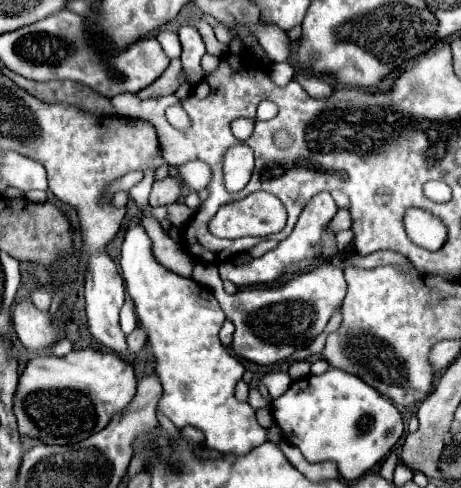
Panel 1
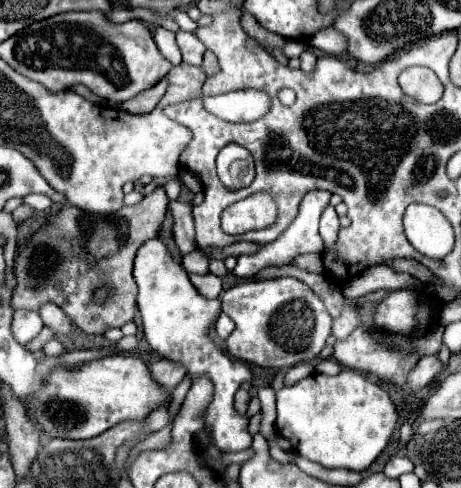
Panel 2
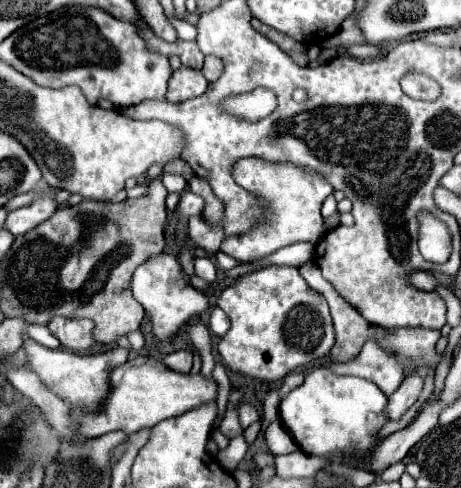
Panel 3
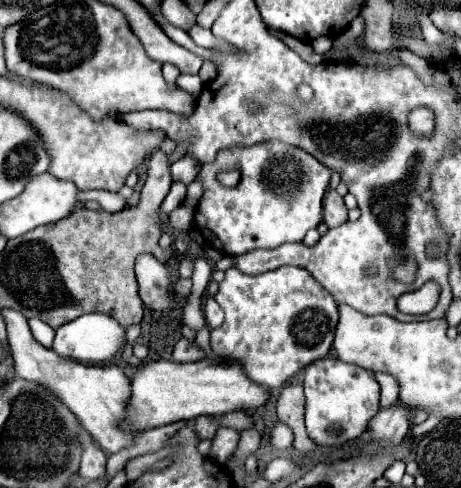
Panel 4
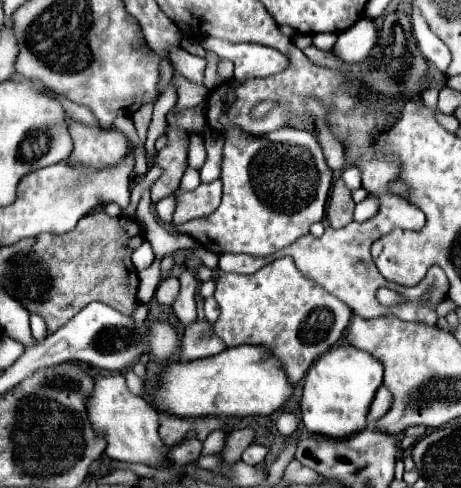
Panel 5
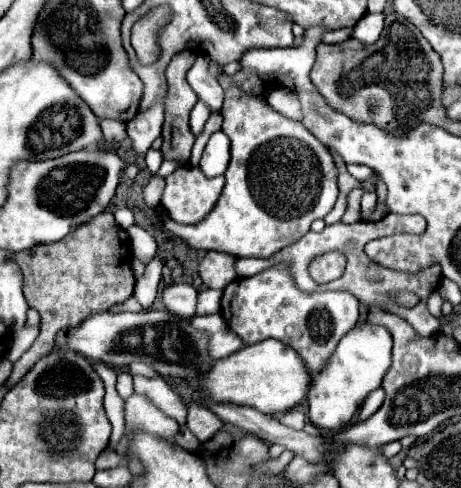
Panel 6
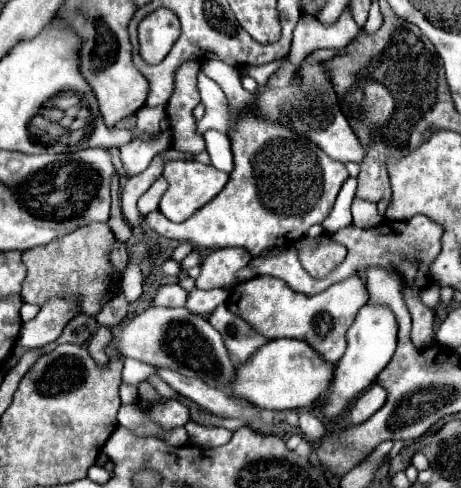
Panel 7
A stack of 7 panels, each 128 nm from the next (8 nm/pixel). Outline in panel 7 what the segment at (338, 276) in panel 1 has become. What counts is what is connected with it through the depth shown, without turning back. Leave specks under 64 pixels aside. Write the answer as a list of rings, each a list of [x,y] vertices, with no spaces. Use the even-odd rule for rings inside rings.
[[[354,274],[344,282],[332,284],[328,290],[308,296],[294,292],[284,280],[276,276],[256,276],[248,282],[234,286],[226,306],[232,314],[248,320],[256,332],[264,334],[268,340],[274,338],[298,338],[308,342],[318,350],[328,362],[338,362],[346,352],[346,330],[354,322],[358,310],[368,304],[366,282]]]

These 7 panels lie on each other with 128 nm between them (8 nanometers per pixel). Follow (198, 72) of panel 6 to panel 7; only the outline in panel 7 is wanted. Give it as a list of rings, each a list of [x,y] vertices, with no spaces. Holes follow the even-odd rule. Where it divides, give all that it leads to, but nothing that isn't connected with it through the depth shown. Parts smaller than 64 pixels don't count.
[[[200,72],[198,74],[198,90],[200,90],[202,102],[206,106],[206,114],[202,120],[198,120],[196,132],[204,134],[206,130],[214,128],[214,130],[228,134],[228,130],[234,124],[234,116],[230,112],[230,104],[228,104],[228,98],[224,96],[222,88],[214,80],[210,80],[204,72]]]

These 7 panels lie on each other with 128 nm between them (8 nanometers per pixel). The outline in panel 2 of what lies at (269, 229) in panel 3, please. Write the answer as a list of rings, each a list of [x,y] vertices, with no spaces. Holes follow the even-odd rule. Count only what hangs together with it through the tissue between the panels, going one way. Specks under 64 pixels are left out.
[[[230,144],[220,150],[218,176],[228,189],[238,190],[250,186],[254,174],[254,160],[246,148]],[[312,190],[312,192],[304,194],[304,198],[300,202],[300,208],[298,208],[298,216],[292,220],[288,230],[284,230],[280,234],[280,238],[276,238],[274,242],[260,246],[258,252],[238,256],[234,274],[240,276],[240,278],[250,278],[250,276],[254,276],[256,272],[260,272],[266,266],[284,266],[294,256],[310,254],[310,252],[322,252],[324,250],[324,242],[322,242],[322,238],[318,234],[318,222],[320,222],[320,216],[322,216],[322,212],[324,212],[324,208],[328,204],[330,204],[330,194],[324,192],[324,190]]]

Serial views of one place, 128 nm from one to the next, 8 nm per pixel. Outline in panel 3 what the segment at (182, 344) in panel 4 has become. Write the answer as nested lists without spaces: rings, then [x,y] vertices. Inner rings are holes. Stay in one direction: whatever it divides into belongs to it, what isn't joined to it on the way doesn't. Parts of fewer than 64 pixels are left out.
[[[176,350],[164,358],[164,364],[176,372],[190,372],[192,368],[192,352],[190,350]]]

